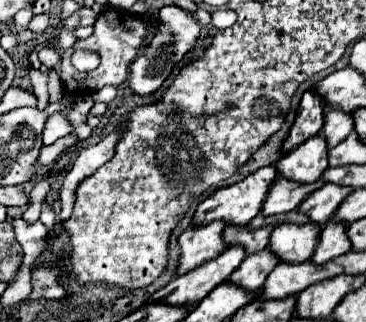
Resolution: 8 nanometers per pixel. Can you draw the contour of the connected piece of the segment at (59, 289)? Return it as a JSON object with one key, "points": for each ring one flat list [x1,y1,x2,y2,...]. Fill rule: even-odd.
{"points":[[49,266,35,268,31,272,31,284,33,284,33,292,27,300,37,300,37,298,59,300,65,296,63,284,57,282,57,270,55,268,49,268]]}

